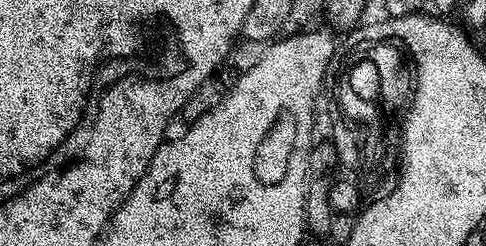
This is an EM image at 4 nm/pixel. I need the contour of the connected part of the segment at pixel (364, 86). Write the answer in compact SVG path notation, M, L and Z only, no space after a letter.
M351 50L351 56L357 56L357 90L355 82L339 82L339 59L336 56L325 77L325 96L331 99L331 112L335 115L330 139L339 155L340 165L351 171L359 187L361 211L371 212L375 204L391 200L391 195L398 189L398 174L407 163L403 143L409 128L407 115L412 107L405 104L397 110L389 110L383 98L383 78L377 64L357 50Z

